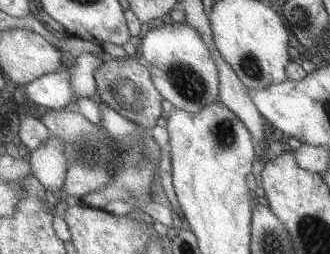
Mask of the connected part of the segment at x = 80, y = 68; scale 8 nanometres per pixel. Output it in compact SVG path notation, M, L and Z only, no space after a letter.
M80 54L71 68L71 84L75 91L73 102L63 110L78 110L78 100L82 98L98 96L99 87L97 84L96 72L104 60L93 54Z

